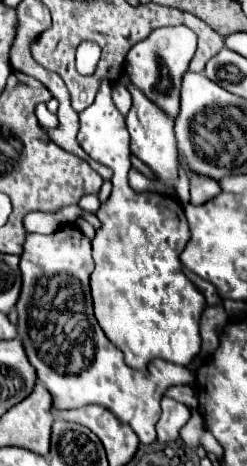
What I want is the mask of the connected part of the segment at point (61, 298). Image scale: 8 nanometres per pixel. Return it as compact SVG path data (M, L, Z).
M66 225L60 231L50 235L30 233L24 243L24 253L20 257L20 271L22 271L22 293L16 303L18 311L18 337L24 343L26 355L30 363L36 367L38 379L46 385L54 399L54 409L74 409L84 407L90 403L102 405L110 409L122 423L128 423L138 439L150 445L156 437L156 423L160 419L160 399L170 385L192 385L196 383L196 375L186 367L166 363L156 359L148 365L146 373L134 371L126 365L124 355L116 349L106 335L102 333L100 325L94 319L92 299L88 279L94 269L94 259L90 251L90 239L86 239L78 227Z

